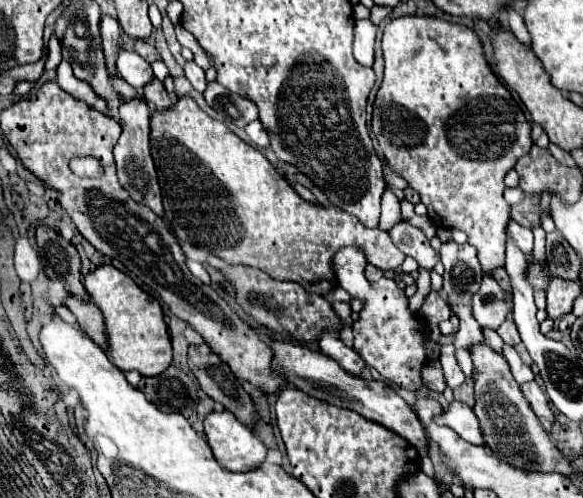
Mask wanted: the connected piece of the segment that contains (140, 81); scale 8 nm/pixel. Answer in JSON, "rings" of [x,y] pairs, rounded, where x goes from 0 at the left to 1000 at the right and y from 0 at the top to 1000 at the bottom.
{"rings":[[[221,100],[201,104],[201,149],[235,181],[242,181],[262,157],[256,124],[245,120],[235,104]]]}

